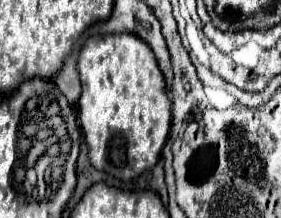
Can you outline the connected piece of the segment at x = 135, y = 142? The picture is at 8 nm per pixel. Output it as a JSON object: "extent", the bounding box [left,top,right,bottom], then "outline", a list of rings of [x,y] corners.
{"extent":[78,34,172,182],"outline":[[[134,34],[92,36],[80,52],[78,72],[82,80],[78,120],[92,166],[124,182],[154,168],[170,132],[172,102],[150,46]]]}

